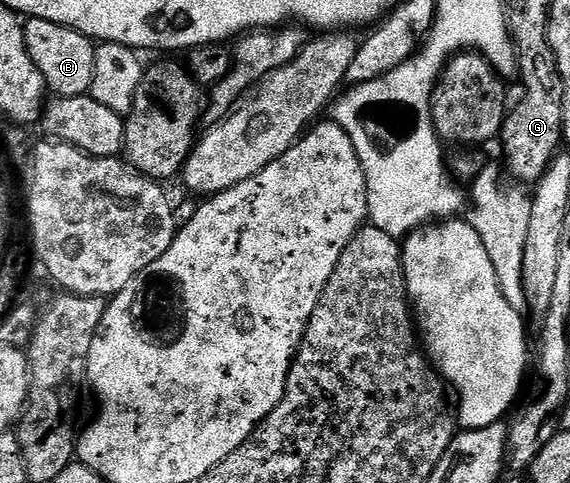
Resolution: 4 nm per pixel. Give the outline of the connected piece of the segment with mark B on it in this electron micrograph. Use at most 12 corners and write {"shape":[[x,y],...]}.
{"shape":[[49,19],[25,47],[57,97],[90,94],[96,42]]}

